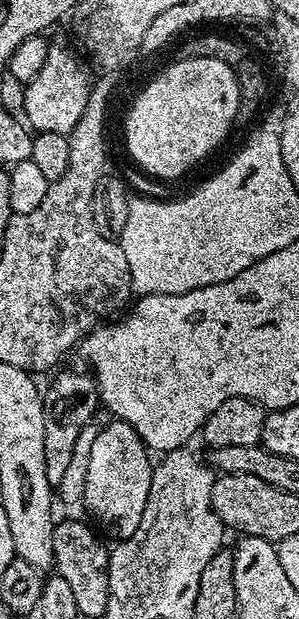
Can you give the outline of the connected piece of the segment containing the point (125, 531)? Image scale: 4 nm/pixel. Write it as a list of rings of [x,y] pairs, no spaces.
[[[121,419],[109,422],[100,427],[91,447],[82,503],[98,516],[113,540],[124,540],[134,534],[142,520],[154,465],[148,447],[131,425]]]

